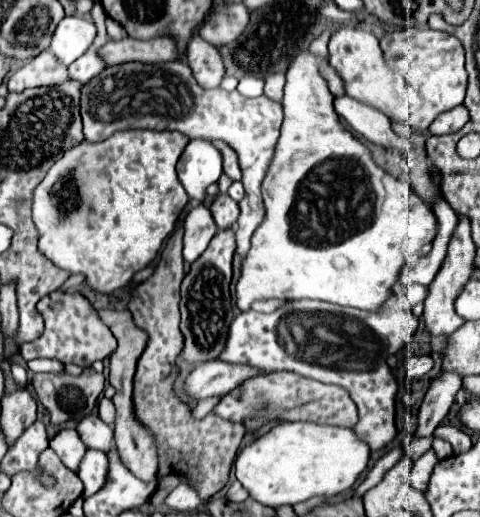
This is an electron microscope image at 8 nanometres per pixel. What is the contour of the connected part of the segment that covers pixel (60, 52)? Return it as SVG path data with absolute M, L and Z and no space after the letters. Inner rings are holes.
M64 16L56 26L48 50L56 56L62 66L70 66L78 56L82 56L96 38L96 26L84 16Z

